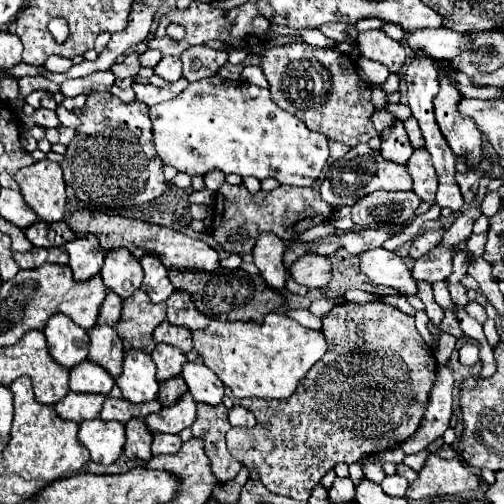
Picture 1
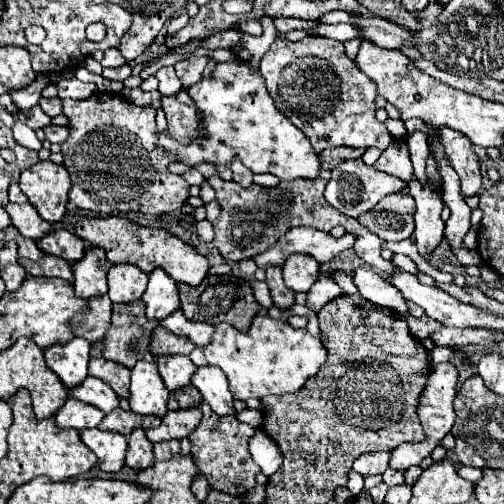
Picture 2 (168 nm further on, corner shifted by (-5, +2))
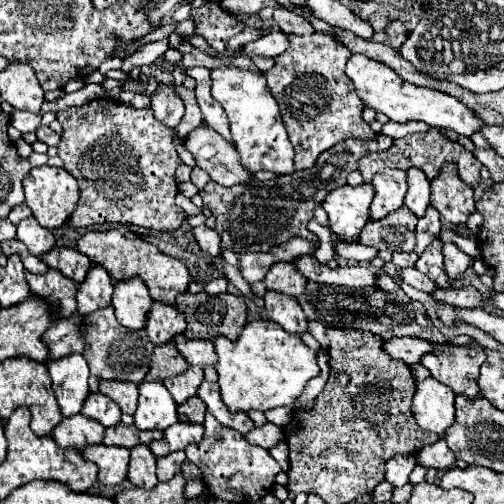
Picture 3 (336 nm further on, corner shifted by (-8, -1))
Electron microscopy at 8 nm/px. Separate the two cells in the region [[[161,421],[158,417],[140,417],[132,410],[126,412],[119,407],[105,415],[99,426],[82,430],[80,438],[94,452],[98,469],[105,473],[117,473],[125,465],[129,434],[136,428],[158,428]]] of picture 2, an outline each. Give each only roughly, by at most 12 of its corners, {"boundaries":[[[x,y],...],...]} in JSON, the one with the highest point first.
{"boundaries":[[[119,407],[96,428],[129,437],[136,428],[158,428],[162,419]],[[100,428],[80,432],[98,469],[117,473],[125,465],[128,437]]]}

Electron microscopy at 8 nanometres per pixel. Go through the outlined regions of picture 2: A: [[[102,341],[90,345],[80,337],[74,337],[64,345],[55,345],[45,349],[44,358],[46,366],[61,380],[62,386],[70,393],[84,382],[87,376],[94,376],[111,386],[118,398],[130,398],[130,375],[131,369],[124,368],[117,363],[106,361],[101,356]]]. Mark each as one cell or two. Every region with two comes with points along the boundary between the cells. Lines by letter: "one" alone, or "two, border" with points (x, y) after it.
A: two, border (92, 345), (87, 364), (88, 375)

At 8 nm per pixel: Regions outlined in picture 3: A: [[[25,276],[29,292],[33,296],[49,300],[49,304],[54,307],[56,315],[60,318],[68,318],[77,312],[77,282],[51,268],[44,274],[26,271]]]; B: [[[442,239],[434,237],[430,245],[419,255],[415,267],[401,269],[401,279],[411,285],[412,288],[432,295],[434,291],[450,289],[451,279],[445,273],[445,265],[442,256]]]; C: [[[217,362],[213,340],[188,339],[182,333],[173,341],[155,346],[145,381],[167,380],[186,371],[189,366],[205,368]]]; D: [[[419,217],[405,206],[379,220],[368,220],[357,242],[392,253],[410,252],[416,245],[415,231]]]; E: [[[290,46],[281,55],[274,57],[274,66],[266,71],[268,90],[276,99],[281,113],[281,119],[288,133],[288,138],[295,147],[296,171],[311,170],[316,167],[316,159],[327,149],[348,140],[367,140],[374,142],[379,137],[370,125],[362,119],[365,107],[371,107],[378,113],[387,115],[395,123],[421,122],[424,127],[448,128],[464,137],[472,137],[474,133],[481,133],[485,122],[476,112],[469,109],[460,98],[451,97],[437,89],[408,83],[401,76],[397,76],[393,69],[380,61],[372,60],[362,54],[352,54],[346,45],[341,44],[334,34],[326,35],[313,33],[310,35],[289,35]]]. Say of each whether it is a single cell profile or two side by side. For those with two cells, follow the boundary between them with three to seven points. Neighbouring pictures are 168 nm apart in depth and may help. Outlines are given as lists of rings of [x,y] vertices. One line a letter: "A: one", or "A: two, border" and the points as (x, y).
A: one
B: two, border (415, 268), (428, 276), (441, 287)
C: two, border (173, 340), (175, 348), (189, 365)
D: one
E: two, border (352, 54), (345, 64), (345, 74), (365, 106)

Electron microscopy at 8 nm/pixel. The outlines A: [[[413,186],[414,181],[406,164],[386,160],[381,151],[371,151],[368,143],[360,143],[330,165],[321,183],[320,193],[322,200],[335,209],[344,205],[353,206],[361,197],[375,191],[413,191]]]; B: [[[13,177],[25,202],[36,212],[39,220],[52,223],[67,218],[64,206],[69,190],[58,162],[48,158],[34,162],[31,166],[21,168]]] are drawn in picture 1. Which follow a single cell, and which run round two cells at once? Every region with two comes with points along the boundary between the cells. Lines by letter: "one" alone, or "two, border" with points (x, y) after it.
A: one
B: one

